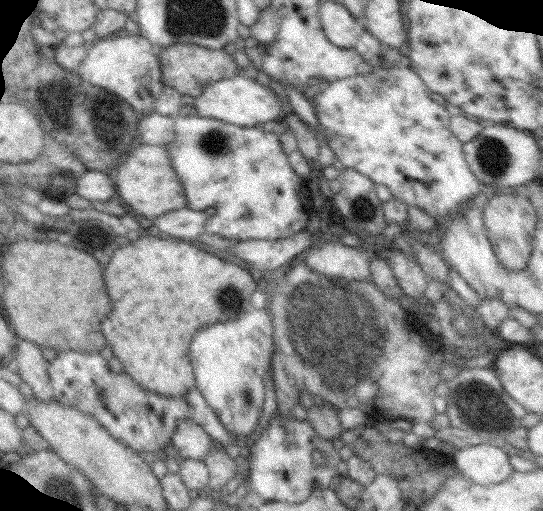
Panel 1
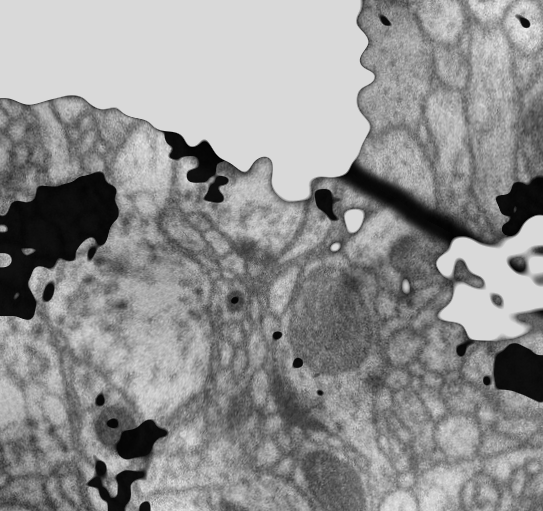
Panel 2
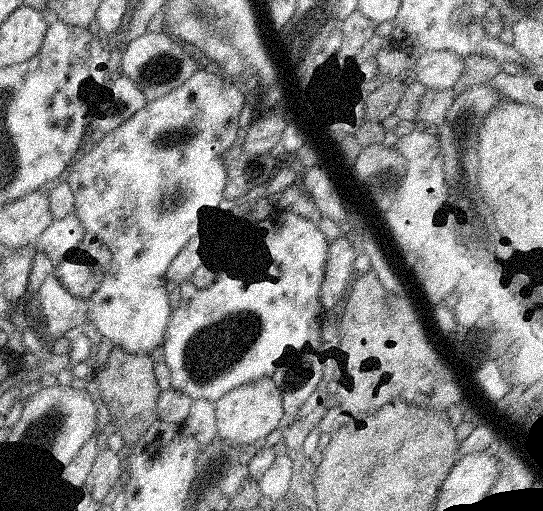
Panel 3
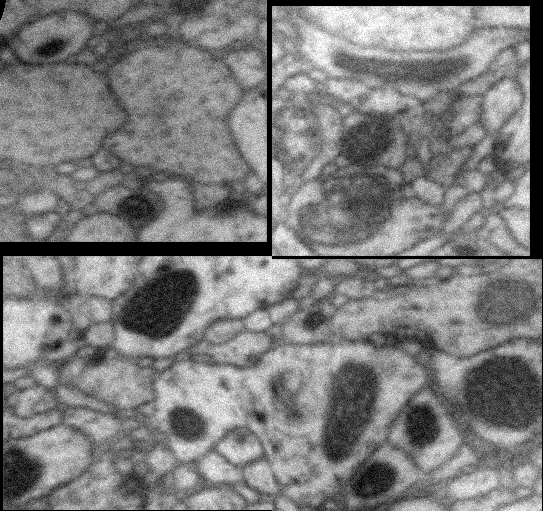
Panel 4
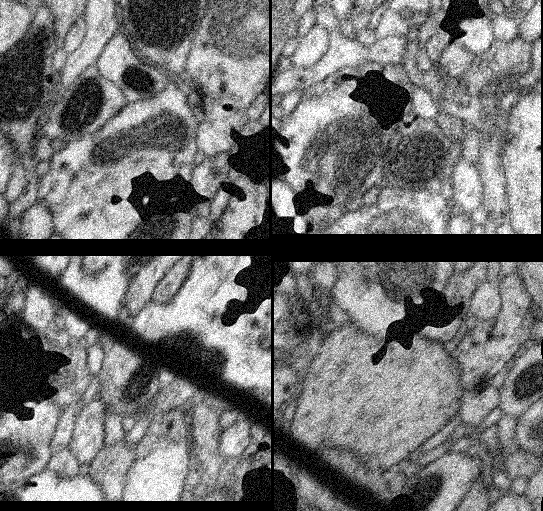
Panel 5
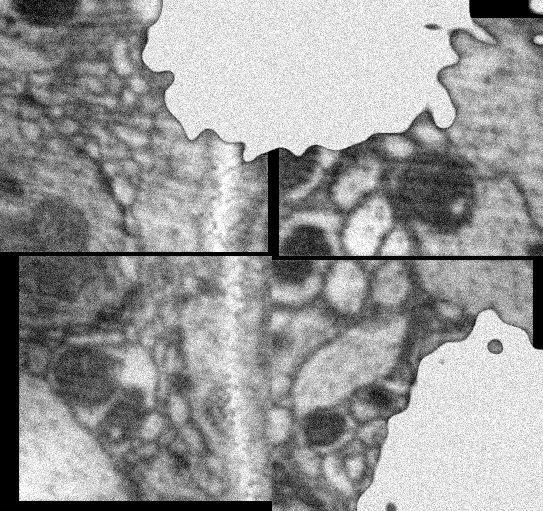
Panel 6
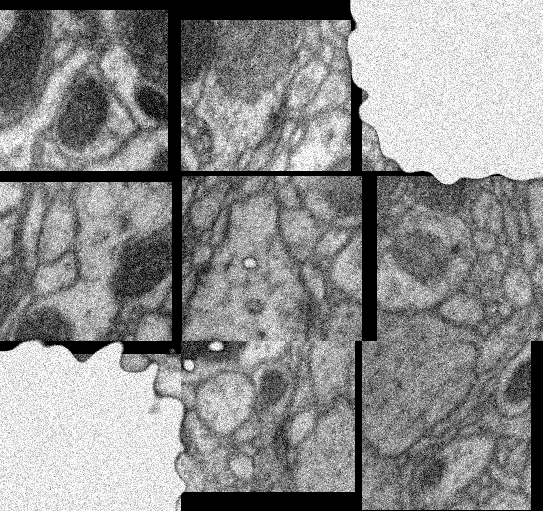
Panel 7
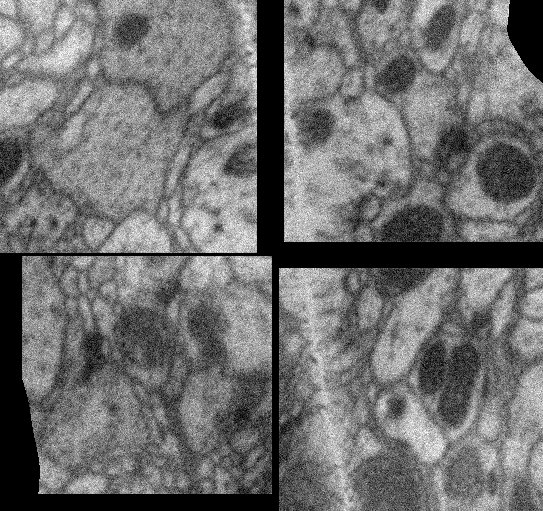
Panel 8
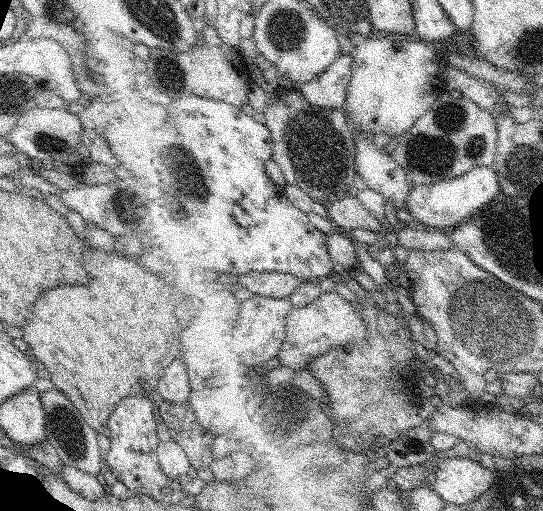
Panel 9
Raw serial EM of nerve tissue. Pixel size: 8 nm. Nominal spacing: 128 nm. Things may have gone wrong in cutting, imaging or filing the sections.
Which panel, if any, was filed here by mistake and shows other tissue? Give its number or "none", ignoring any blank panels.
6

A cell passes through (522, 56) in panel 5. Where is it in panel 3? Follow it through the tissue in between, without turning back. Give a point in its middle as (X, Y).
(478, 70)

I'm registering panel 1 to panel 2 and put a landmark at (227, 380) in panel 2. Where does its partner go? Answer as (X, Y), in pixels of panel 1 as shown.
(429, 253)

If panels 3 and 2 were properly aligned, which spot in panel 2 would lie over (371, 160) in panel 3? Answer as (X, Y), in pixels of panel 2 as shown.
(403, 352)

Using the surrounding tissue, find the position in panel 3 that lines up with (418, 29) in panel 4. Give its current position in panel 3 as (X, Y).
(508, 155)

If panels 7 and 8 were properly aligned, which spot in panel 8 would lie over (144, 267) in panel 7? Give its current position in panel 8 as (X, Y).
(411, 235)

